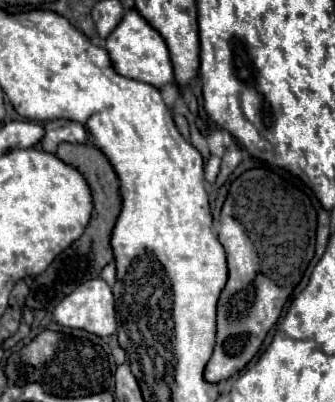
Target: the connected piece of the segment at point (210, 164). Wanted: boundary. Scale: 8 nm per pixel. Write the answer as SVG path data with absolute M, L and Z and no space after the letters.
M211 156L209 160L207 160L207 164L205 164L205 180L207 182L215 182L215 178L217 178L217 174L219 174L219 158L217 156Z

